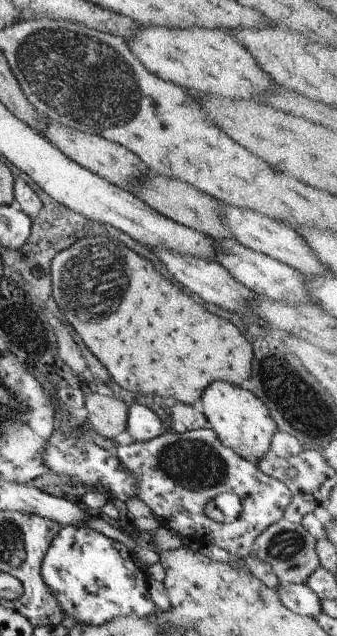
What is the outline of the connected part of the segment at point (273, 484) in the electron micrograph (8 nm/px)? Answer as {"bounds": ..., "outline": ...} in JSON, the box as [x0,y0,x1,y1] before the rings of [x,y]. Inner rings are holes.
{"bounds":[114,428,291,557],"outline":[[[210,428],[185,430],[183,433],[166,431],[149,441],[132,442],[129,445],[118,445],[114,454],[117,459],[136,477],[135,497],[141,500],[150,510],[152,516],[169,530],[176,532],[184,540],[203,537],[203,543],[213,544],[227,551],[233,557],[247,557],[253,541],[267,528],[282,519],[285,507],[289,505],[291,493],[277,479],[259,471],[253,461],[244,460],[234,451],[225,447]],[[222,493],[233,493],[241,502],[238,518],[230,523],[215,523],[203,513],[203,506]]]}

